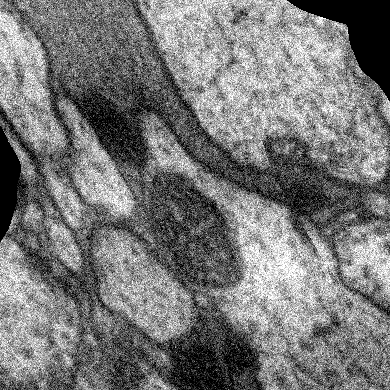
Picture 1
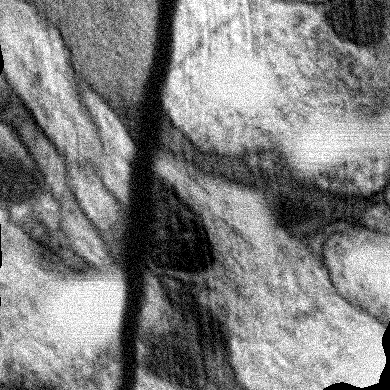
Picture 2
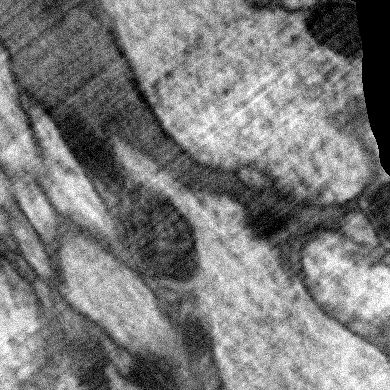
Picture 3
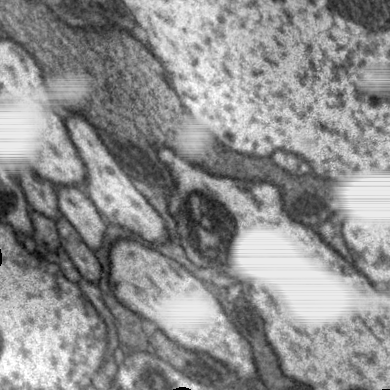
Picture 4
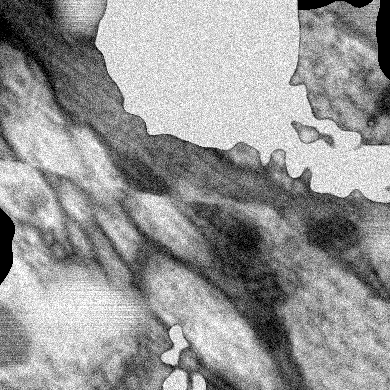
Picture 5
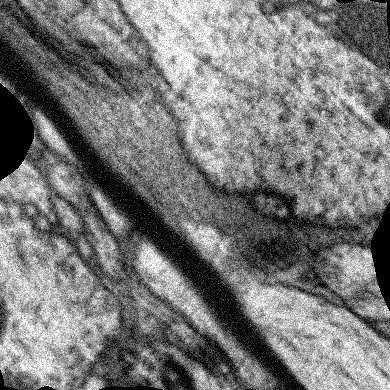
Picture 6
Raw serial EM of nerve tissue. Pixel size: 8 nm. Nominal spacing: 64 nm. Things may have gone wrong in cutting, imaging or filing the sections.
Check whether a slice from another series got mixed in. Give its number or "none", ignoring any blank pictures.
none

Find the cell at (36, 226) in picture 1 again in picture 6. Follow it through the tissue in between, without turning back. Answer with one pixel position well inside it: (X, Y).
(71, 221)

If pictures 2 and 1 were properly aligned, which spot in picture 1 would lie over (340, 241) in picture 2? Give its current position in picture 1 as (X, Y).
(351, 230)

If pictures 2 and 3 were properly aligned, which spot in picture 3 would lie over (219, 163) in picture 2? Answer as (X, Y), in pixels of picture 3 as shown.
(215, 174)

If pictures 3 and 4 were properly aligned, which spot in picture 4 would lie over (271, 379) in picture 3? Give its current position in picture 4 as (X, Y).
(325, 357)

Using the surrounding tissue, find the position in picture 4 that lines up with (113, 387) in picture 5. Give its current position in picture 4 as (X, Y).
(94, 381)

